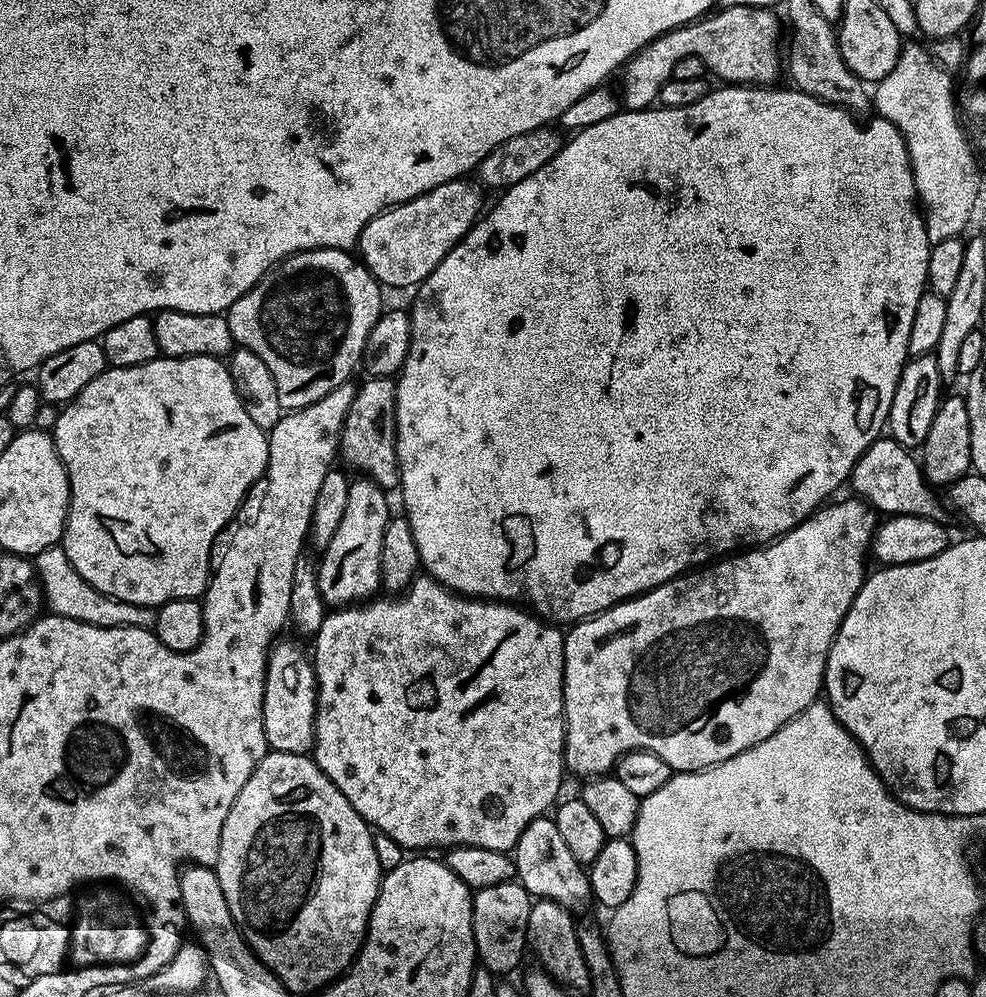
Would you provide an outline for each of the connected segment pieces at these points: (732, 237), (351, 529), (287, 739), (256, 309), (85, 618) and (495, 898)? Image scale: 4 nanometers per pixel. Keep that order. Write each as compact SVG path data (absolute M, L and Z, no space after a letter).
M794 86L716 87L694 102L694 106L653 106L637 112L620 110L605 121L581 128L571 137L573 140L565 142L562 150L558 150L558 154L542 166L542 170L534 170L534 174L522 178L522 182L503 189L499 193L500 201L481 215L471 230L453 246L450 254L446 254L446 258L442 258L438 267L415 289L416 297L410 307L410 350L396 380L396 464L400 468L398 493L404 499L403 515L408 517L410 530L414 530L421 569L449 592L497 602L519 602L535 615L551 618L560 626L586 620L623 600L654 590L675 576L699 569L713 558L770 544L779 536L785 536L821 507L831 497L828 496L831 492L839 490L840 483L851 477L852 467L861 454L875 440L881 439L888 422L890 402L894 402L898 378L909 359L908 343L910 326L914 326L914 310L918 310L918 302L924 296L928 283L930 245L924 214L916 199L906 142L888 120L871 118L860 125L856 121L859 119L848 109L822 102L817 96L800 92Z
M356 478L350 483L346 514L342 514L342 522L338 522L334 538L330 538L328 545L322 549L321 556L324 557L319 557L316 570L318 590L325 605L333 609L367 602L381 591L379 578L382 566L382 534L386 534L390 519L388 500L384 496L387 496L385 489L379 488L373 480Z
M295 639L283 640L273 644L268 654L268 669L264 679L264 729L271 751L307 756L313 751L316 742L316 670L309 653L304 653L295 644Z
M315 248L295 252L229 306L226 315L230 334L239 347L250 349L266 364L284 410L310 406L310 402L318 402L318 398L330 394L334 386L345 383L351 377L348 375L358 368L366 338L382 311L380 291L381 285L351 251Z
M62 546L47 548L34 557L36 575L40 577L40 589L44 591L44 602L47 611L54 616L74 618L90 626L103 628L146 628L151 629L156 622L156 608L147 604L131 604L115 600L112 596L102 594L66 558Z
M519 882L479 889L472 898L472 929L479 963L493 974L512 972L520 964L528 944L528 923L533 897Z

